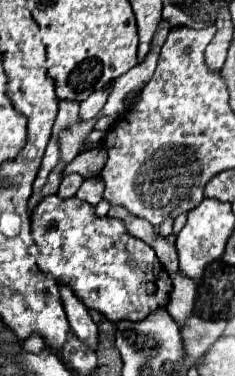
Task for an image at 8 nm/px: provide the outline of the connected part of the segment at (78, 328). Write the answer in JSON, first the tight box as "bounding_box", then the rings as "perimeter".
{"bounding_box":[60,287,98,349],"perimeter":[[[60,287],[60,295],[62,295],[62,303],[64,303],[72,331],[90,349],[96,349],[98,347],[98,327],[90,319],[88,309],[84,307],[84,303],[80,299],[74,297],[72,291],[68,291],[68,287]]]}

